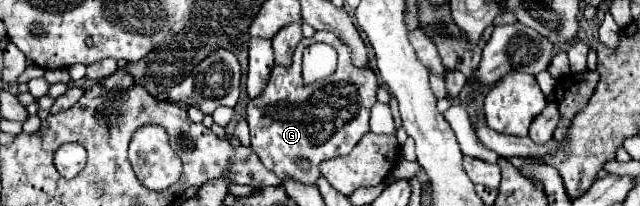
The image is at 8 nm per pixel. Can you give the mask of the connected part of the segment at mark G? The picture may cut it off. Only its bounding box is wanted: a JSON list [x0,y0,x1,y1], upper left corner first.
[248,32,378,184]

